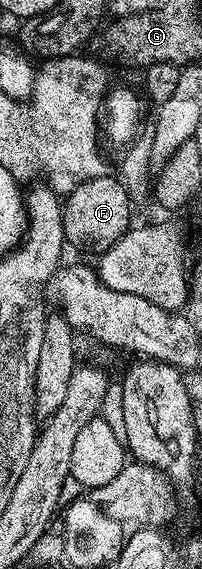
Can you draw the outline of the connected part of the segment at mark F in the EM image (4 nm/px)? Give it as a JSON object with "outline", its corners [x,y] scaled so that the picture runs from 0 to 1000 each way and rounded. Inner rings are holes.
{"outline":[[[550,306],[505,311],[465,311],[446,318],[426,318],[406,325],[386,325],[312,351],[307,369],[317,373],[317,418],[342,429],[356,427],[396,441],[460,441],[475,452],[515,446],[525,438],[545,438],[545,431],[579,427],[589,420],[624,411],[658,397],[653,387],[653,357],[629,332],[589,313],[559,311]]]}

